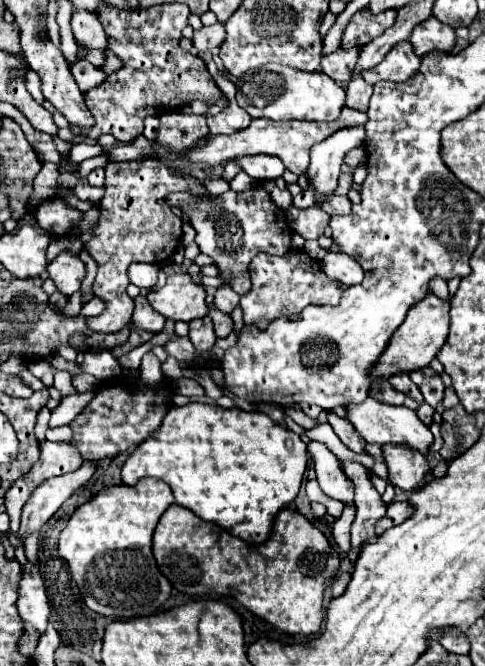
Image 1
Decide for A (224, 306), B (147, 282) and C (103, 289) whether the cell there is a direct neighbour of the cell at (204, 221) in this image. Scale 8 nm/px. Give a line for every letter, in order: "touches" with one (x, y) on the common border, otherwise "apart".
A: touches (232, 289)
B: apart
C: touches (182, 191)

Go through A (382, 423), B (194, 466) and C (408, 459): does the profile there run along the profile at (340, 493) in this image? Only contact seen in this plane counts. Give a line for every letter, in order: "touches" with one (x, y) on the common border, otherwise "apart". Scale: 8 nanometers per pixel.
A: apart
B: touches (308, 452)
C: apart

